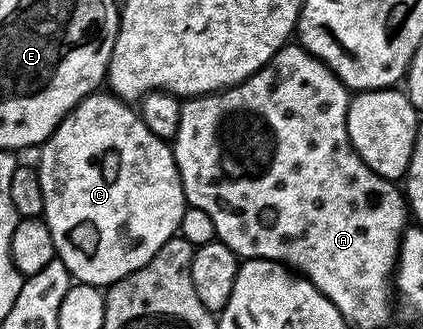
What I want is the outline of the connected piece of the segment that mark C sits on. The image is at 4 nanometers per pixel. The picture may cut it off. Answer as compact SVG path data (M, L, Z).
M112 93L101 94L88 95L63 117L55 133L41 144L41 160L36 160L35 166L39 185L43 185L43 218L51 229L56 258L67 265L76 282L105 289L147 265L168 239L178 234L187 204L172 146L155 137L126 100Z

